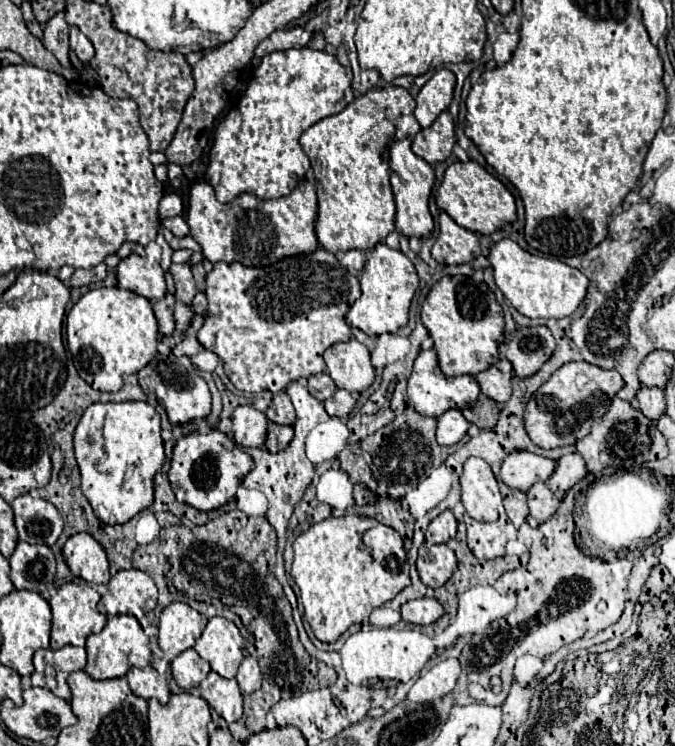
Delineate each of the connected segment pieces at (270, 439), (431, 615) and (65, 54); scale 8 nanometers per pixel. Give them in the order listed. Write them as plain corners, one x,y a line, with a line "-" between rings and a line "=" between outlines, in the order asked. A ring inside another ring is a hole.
269,424
269,434
267,434
267,450
271,454
277,454
281,450
285,450
285,446
291,442
293,438
293,428
291,426
279,426
279,424
=
419,598
419,600
409,600
407,604
401,606
401,616
405,622
419,624
419,626
429,626
435,620
443,616
443,606
435,598
=
65,12
55,14
47,22
47,26
43,30
43,44
61,62
61,66
71,68
71,60
69,60
69,24
65,22

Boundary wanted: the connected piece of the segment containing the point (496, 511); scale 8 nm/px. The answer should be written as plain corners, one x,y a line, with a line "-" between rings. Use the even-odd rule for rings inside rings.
469,458
461,474
465,512
481,522
493,522
503,512
503,500
489,464
481,458

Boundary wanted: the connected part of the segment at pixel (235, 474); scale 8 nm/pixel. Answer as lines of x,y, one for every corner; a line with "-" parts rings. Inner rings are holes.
211,430
207,434
187,434
179,438
173,448
171,468
167,472
171,488
179,502
185,502
201,512
217,510
235,498
237,486
253,468
253,460
247,452
239,450
223,432

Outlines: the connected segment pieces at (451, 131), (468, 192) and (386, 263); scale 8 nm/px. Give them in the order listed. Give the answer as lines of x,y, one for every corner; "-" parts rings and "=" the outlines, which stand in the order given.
445,110
429,128
423,128
413,138
413,152
429,164
443,162
451,156
455,146
455,126
451,114
=
469,160
469,162
455,162
447,168
445,178
437,190
437,206
445,210
459,226
479,232
479,234
493,234
499,230
503,224
515,222
517,220
517,210
515,210
515,198
509,192
509,188
491,176
479,162
=
377,244
373,252
369,252
365,270
361,274
361,298
353,302
353,306
347,312
347,322
353,328
363,330
367,336
381,336
385,332
397,332
401,326
407,324
409,318
409,306
413,300
413,294
419,286
419,276
415,272
415,266
411,260
401,252
393,250
385,244

